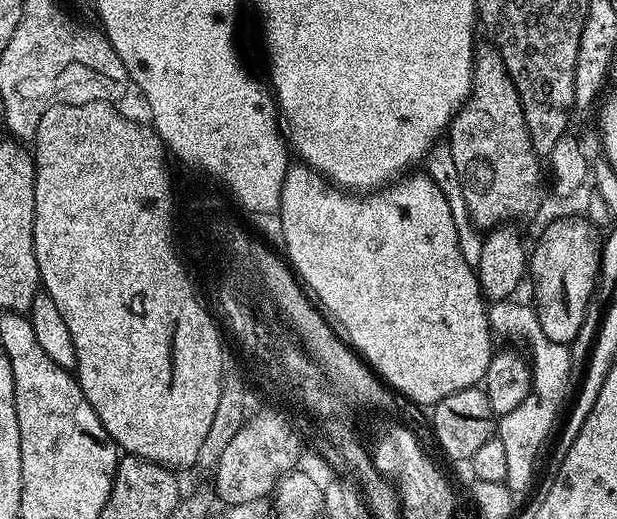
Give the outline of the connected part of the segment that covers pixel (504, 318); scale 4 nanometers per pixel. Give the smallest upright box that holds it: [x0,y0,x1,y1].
[487,301,571,496]

